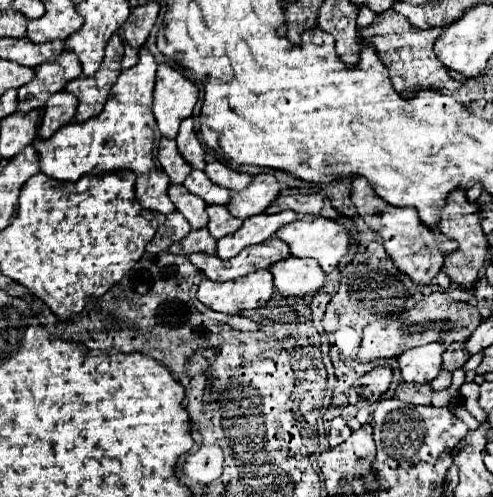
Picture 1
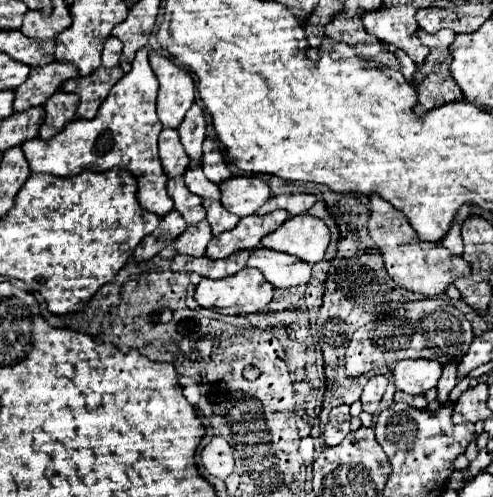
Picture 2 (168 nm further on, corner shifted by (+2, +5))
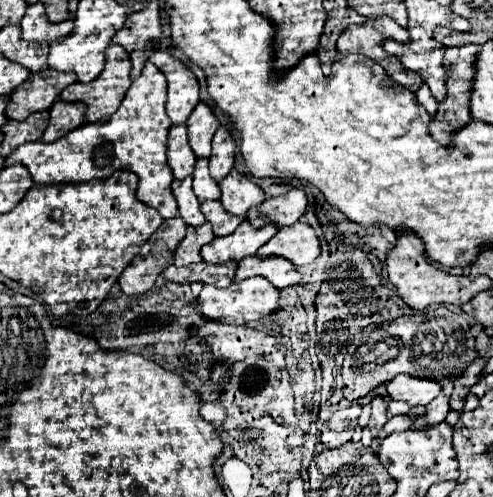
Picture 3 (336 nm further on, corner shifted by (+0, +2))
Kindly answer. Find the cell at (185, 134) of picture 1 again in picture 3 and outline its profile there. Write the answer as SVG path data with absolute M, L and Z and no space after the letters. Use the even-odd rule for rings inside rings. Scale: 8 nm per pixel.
M200 102L190 114L186 126L188 126L188 140L196 158L208 158L212 136L220 126L214 112L204 102Z

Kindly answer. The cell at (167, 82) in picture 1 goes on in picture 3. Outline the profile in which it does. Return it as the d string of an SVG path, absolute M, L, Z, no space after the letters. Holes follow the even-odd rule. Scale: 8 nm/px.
M162 50L152 52L150 62L158 70L162 70L162 74L168 80L168 100L166 100L168 118L172 120L172 124L184 124L194 106L200 102L196 76L178 58Z

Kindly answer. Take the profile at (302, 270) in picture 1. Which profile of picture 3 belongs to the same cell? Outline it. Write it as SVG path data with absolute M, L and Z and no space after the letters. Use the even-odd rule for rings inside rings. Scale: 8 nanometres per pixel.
M248 256L246 260L238 262L236 270L236 282L250 278L250 276L264 276L268 278L276 288L286 288L294 286L302 280L302 274L296 270L294 264L282 258L258 258L258 256Z

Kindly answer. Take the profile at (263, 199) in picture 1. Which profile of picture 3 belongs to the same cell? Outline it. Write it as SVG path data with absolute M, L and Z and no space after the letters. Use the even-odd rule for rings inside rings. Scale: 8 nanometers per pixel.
M232 170L220 182L220 190L222 190L222 198L220 198L222 206L226 208L226 212L236 216L246 216L246 212L254 204L260 204L266 198L264 190L238 170Z

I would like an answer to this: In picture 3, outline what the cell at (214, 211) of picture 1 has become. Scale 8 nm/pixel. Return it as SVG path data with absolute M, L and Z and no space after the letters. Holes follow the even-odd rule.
M206 200L206 202L202 202L202 214L212 224L216 236L228 236L228 234L232 234L238 228L238 224L244 220L244 216L232 216L232 214L228 214L218 200Z

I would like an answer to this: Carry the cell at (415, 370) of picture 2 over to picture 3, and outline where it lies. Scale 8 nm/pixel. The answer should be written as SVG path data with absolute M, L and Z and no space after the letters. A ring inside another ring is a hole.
M400 374L394 380L390 380L386 384L390 398L394 400L406 400L412 406L418 404L430 404L442 390L438 380L430 380L430 378L416 378L410 374Z

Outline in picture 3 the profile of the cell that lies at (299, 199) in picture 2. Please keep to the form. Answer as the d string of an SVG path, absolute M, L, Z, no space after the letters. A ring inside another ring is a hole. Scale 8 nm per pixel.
M290 190L278 198L268 198L262 204L248 210L246 218L256 228L264 224L278 224L278 226L290 226L304 218L308 200L302 190Z

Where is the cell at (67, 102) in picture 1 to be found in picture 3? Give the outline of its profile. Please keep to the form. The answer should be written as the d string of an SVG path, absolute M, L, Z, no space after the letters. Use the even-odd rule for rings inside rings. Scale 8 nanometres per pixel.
M56 100L54 106L50 108L50 124L44 130L42 140L56 142L58 138L66 136L70 130L84 124L84 114L86 114L86 104Z

